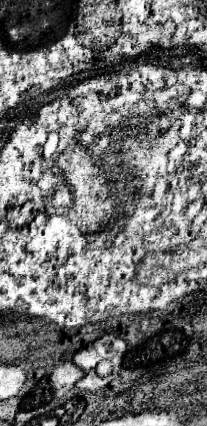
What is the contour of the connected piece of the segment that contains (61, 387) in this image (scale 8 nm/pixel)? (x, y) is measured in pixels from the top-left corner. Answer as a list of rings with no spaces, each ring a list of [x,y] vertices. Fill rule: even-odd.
[[[64,362],[62,366],[56,366],[50,374],[50,384],[54,388],[54,394],[58,398],[62,398],[64,394],[68,394],[74,384],[84,378],[84,372],[74,364],[74,362]]]

